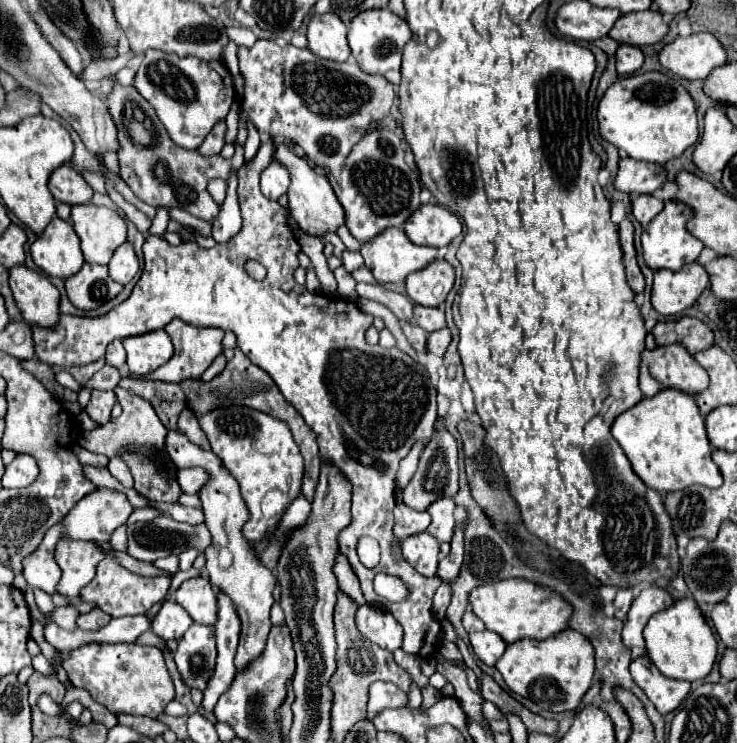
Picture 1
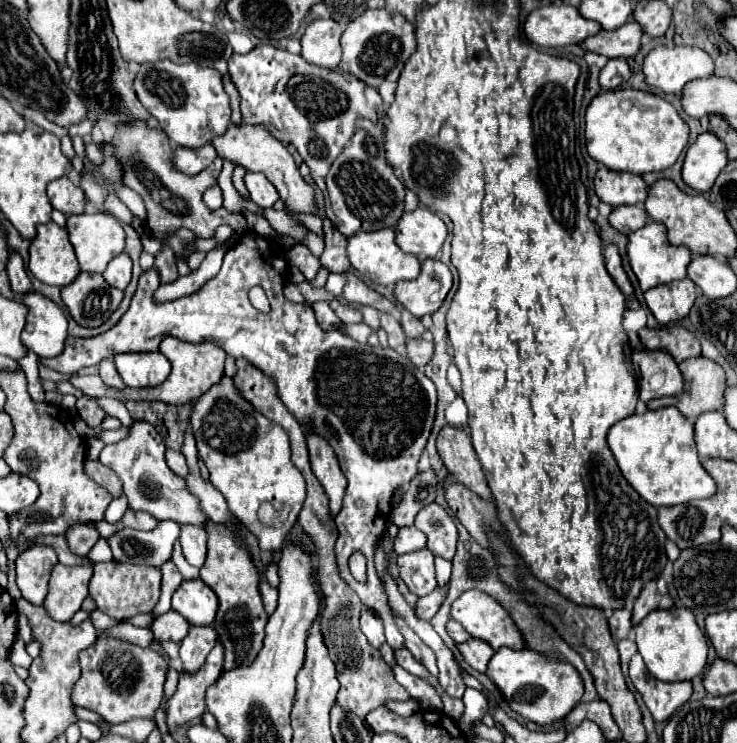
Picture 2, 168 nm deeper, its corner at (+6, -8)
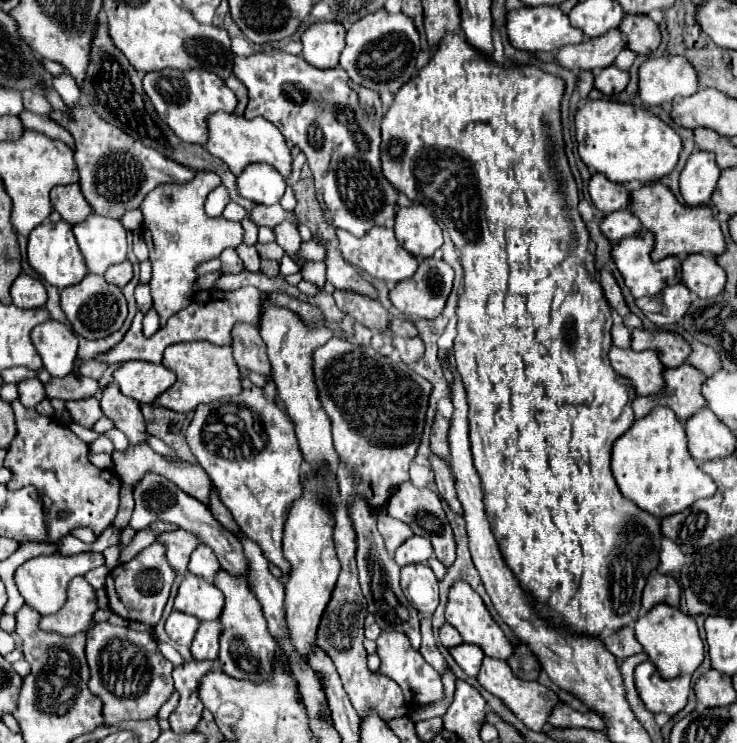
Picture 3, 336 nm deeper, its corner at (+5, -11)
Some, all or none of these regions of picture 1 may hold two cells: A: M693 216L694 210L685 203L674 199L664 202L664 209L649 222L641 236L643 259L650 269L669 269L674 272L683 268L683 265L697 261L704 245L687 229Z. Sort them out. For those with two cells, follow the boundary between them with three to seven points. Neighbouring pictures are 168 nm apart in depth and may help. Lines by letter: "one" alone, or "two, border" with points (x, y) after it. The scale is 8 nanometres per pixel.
A: one

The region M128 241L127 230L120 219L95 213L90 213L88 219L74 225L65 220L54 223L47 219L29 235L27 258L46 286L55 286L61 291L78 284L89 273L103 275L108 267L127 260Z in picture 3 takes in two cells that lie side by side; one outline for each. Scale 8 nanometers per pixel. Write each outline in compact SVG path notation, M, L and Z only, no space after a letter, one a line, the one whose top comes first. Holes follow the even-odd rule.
M90 213L88 219L73 225L73 234L77 240L80 253L84 257L87 270L91 274L103 275L108 267L127 260L129 240L127 230L125 230L120 219Z
M47 219L43 224L36 226L28 237L28 262L34 269L35 274L43 283L55 286L61 291L68 286L81 282L89 274L87 266L80 253L77 240L73 234L73 224L65 220L54 223Z

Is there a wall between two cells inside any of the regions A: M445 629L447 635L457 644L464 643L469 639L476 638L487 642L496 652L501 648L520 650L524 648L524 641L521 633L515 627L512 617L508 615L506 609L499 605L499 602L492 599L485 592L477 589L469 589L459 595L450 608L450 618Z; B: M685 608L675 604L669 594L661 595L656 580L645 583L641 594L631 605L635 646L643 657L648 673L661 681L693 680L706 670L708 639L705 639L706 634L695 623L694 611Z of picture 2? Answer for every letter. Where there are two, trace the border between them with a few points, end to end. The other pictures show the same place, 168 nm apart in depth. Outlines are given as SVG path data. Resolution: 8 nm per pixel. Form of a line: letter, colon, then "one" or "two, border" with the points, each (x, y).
A: two, border (450, 618), (457, 621), (472, 637)
B: two, border (676, 604), (669, 608), (653, 610), (634, 626)

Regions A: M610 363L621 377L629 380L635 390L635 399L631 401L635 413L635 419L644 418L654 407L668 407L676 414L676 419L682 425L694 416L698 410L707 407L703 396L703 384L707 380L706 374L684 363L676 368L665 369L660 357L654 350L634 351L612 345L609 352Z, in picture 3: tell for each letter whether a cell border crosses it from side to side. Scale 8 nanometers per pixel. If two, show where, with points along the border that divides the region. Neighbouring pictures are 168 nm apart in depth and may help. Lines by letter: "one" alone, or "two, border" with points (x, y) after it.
A: two, border (665, 369), (662, 374), (664, 387), (659, 392), (636, 396)

